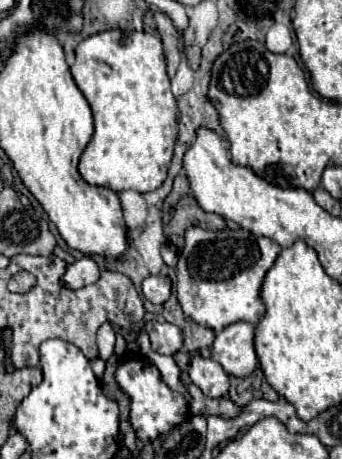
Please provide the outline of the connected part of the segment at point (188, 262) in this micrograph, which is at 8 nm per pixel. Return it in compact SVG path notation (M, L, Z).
M196 225L188 227L186 245L176 265L176 293L184 315L216 333L236 321L256 325L264 315L260 285L266 271L274 265L278 253L280 247L272 239L254 237L244 229L210 231Z

